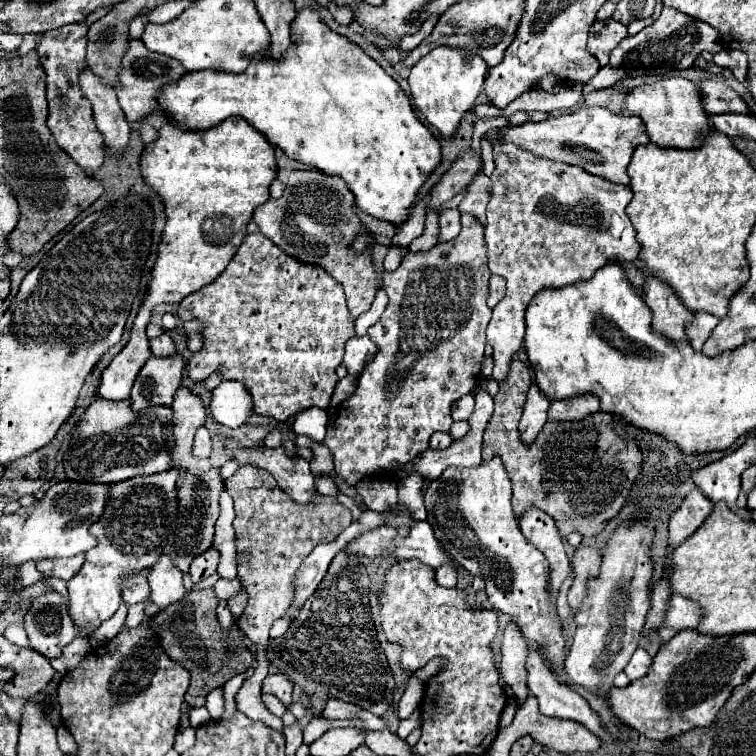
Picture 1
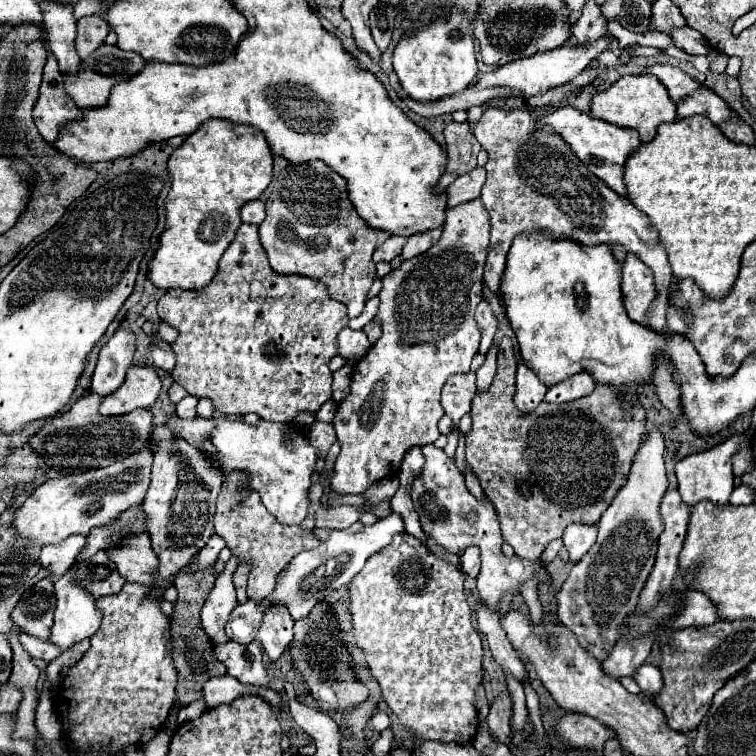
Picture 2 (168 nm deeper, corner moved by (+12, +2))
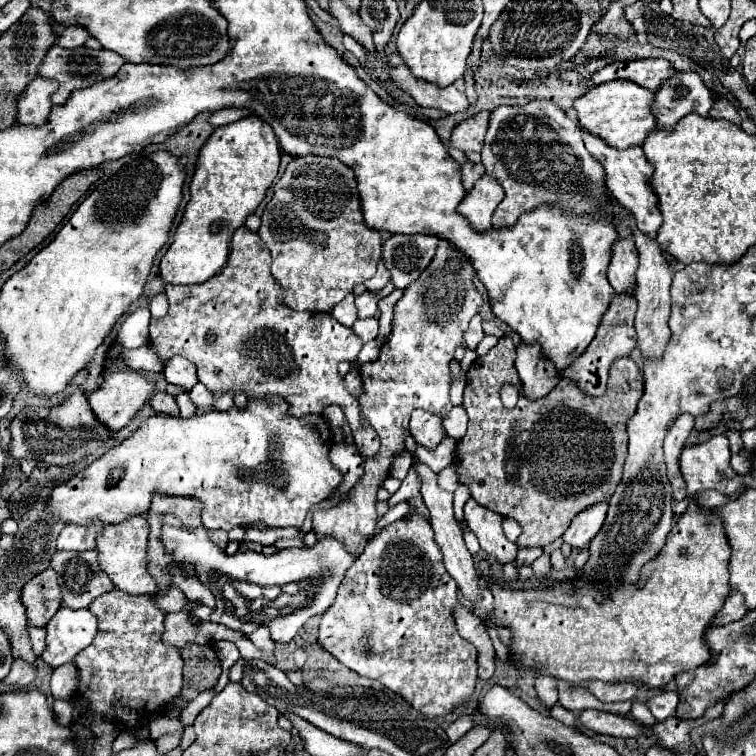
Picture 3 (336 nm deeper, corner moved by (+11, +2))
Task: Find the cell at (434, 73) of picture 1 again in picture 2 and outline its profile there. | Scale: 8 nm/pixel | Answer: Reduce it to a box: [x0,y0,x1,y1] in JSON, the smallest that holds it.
[394,3,478,103]

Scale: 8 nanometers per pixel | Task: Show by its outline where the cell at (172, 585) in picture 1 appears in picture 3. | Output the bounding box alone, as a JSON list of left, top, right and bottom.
[97,517,155,595]

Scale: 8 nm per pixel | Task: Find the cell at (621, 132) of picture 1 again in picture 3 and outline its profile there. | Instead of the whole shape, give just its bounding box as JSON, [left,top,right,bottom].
[583,131,661,235]

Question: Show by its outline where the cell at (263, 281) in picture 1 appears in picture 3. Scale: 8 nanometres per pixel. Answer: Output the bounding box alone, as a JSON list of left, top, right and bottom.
[151,227,379,457]

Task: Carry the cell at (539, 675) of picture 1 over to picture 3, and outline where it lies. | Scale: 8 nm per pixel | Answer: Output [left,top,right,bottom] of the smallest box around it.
[415,461,483,603]

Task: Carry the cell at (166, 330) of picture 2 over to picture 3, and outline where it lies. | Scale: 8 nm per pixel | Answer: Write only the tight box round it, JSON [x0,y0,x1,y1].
[121,343,163,373]

